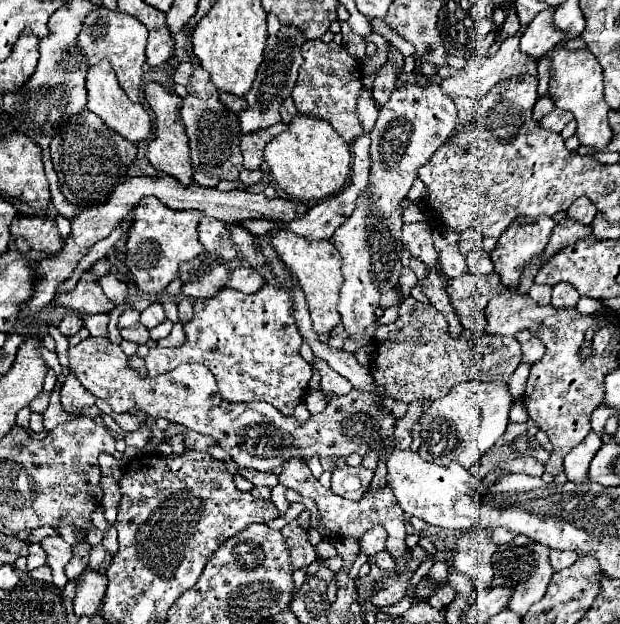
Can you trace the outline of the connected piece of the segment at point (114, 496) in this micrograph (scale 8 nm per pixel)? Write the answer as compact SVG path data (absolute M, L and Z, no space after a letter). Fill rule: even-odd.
M103 476L101 478L101 488L103 488L103 508L111 508L111 506L117 506L119 500L121 500L121 492L119 492L119 486L115 482L115 478L111 476Z

